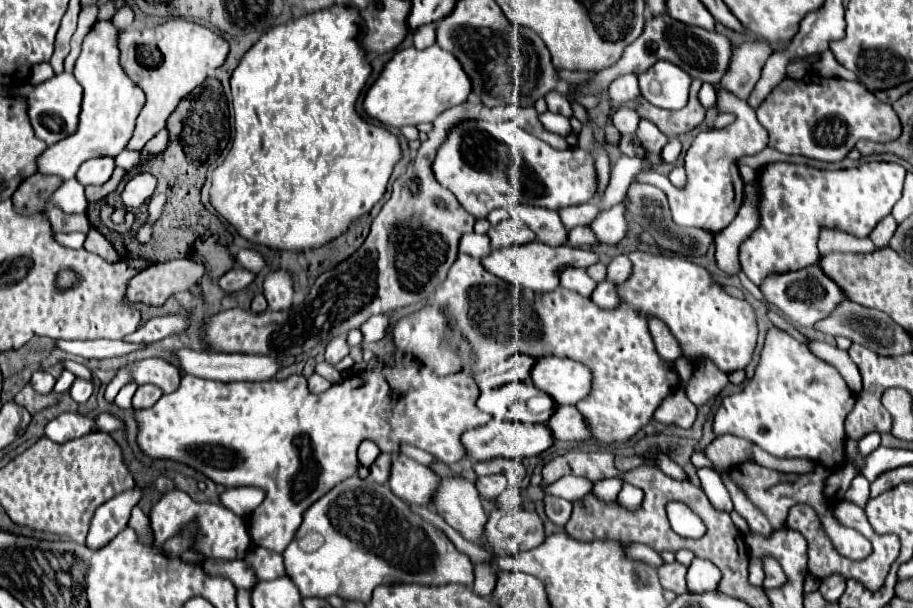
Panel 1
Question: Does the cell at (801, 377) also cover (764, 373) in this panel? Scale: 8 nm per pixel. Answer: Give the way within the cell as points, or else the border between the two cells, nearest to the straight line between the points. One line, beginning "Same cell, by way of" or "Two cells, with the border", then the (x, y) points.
Same cell, by way of (783, 367)

